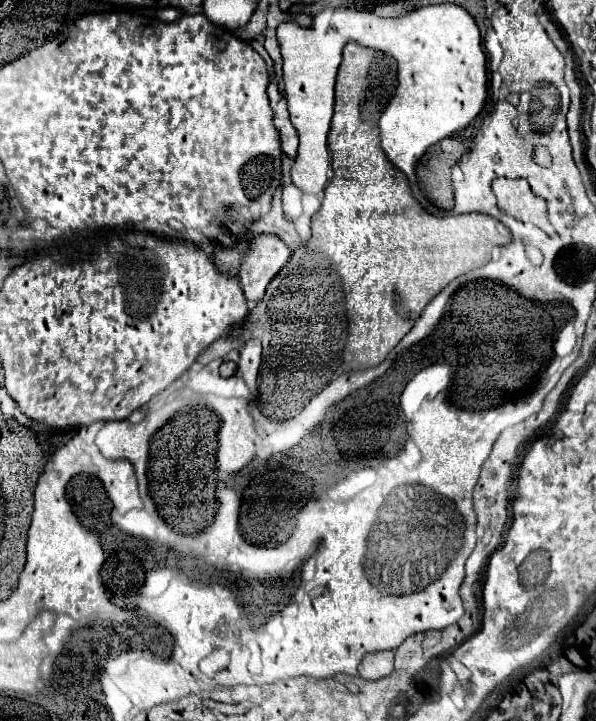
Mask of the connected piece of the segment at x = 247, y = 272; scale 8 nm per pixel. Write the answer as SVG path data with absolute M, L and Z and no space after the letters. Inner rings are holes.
M256 234L240 264L240 284L246 300L262 300L270 280L294 254L276 234Z

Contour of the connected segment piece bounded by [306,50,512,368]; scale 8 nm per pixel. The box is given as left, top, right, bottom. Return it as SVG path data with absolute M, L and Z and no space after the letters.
M382 52L344 54L336 80L334 118L328 134L328 150L332 154L334 178L326 186L320 210L312 216L312 238L306 248L320 254L334 278L340 278L340 296L352 296L352 316L348 318L348 340L344 340L344 360L364 360L364 368L384 362L390 350L410 332L420 318L424 306L458 276L484 266L492 248L510 244L510 230L484 214L462 214L438 218L428 214L412 196L406 176L396 170L380 148L378 118L384 104L392 98L390 86L396 84L396 60Z

